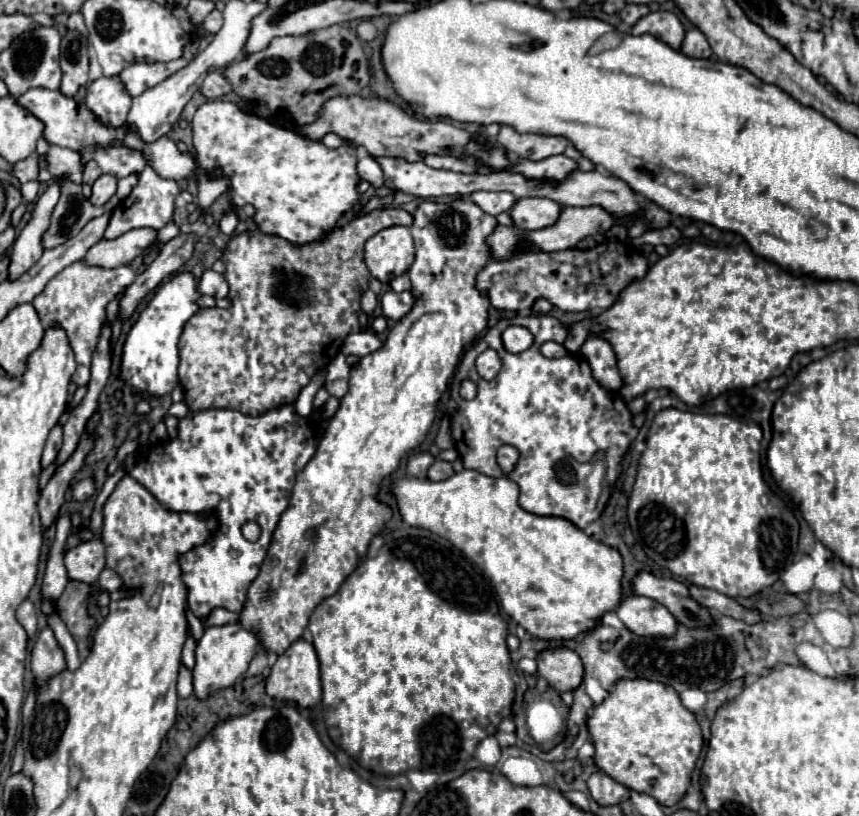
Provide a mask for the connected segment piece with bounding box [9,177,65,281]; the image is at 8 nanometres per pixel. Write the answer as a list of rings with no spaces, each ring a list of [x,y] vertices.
[[[57,177],[49,185],[49,189],[41,195],[41,199],[37,199],[31,221],[19,233],[19,237],[15,239],[15,243],[13,243],[11,251],[9,251],[9,281],[17,279],[25,271],[29,271],[43,253],[41,237],[43,237],[43,233],[45,233],[45,229],[49,225],[51,211],[59,201],[59,185],[57,185],[59,179],[65,179],[65,177]]]

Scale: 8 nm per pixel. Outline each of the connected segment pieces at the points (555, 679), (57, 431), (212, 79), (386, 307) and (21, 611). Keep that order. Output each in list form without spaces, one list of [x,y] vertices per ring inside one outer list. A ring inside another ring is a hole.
[[[565,647],[539,653],[537,671],[559,693],[575,691],[583,681],[583,663],[579,655]]]
[[[57,423],[57,425],[53,427],[53,431],[49,433],[49,439],[47,439],[47,445],[45,445],[45,451],[43,451],[43,461],[41,461],[43,469],[45,469],[49,463],[55,461],[57,451],[61,449],[61,443],[63,443],[63,427]]]
[[[213,71],[205,77],[205,81],[201,85],[201,93],[207,99],[217,99],[217,97],[223,97],[223,95],[231,93],[231,85],[227,83],[227,79],[219,71]]]
[[[387,291],[385,295],[381,295],[381,309],[383,309],[383,315],[387,319],[393,319],[393,321],[399,321],[401,317],[405,317],[411,307],[413,307],[415,299],[409,291],[403,291],[403,293],[395,293],[395,291]]]
[[[25,599],[19,605],[19,609],[17,609],[17,621],[27,631],[27,637],[33,639],[35,633],[37,633],[37,611],[35,611],[35,605],[29,599]]]

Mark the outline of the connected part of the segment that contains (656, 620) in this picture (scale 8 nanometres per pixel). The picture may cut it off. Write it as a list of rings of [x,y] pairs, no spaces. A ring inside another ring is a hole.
[[[627,597],[617,609],[617,615],[629,631],[641,637],[669,637],[677,631],[675,617],[649,597]]]

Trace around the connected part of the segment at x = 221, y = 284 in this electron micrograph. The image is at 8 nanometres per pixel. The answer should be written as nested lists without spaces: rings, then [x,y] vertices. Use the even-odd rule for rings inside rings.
[[[209,269],[209,271],[205,271],[201,275],[199,285],[197,285],[197,291],[201,295],[211,295],[211,297],[217,299],[217,297],[227,297],[229,287],[227,287],[227,281],[225,281],[225,277],[221,273]]]

